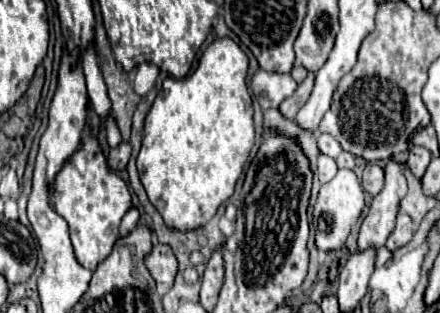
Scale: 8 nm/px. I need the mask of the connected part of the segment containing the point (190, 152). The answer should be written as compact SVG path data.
M219 38L203 52L193 74L181 80L171 76L163 80L163 88L145 118L143 146L137 156L137 170L151 204L159 210L169 230L191 232L199 226L205 226L215 216L217 208L233 194L235 182L255 140L253 102L245 82L247 66L249 60L245 52L231 38Z

